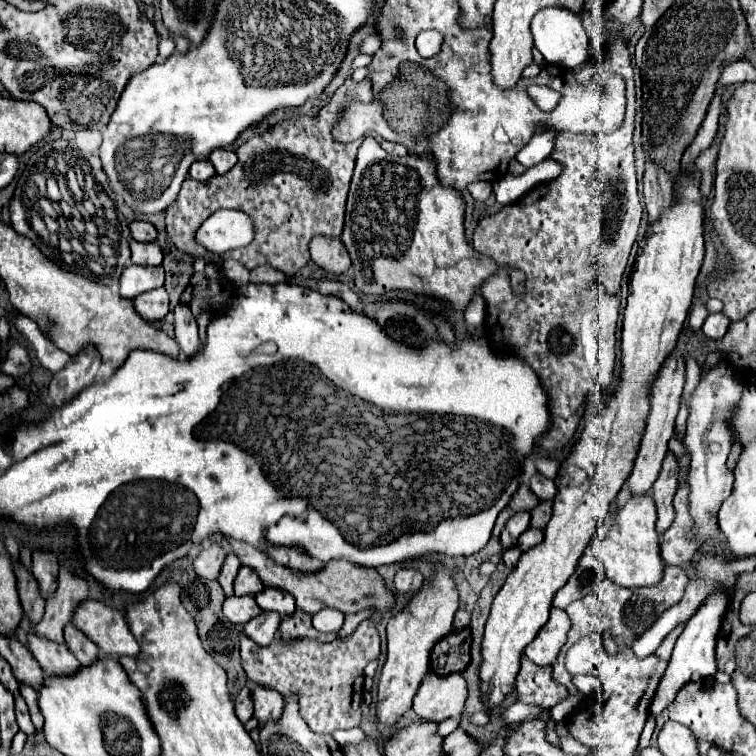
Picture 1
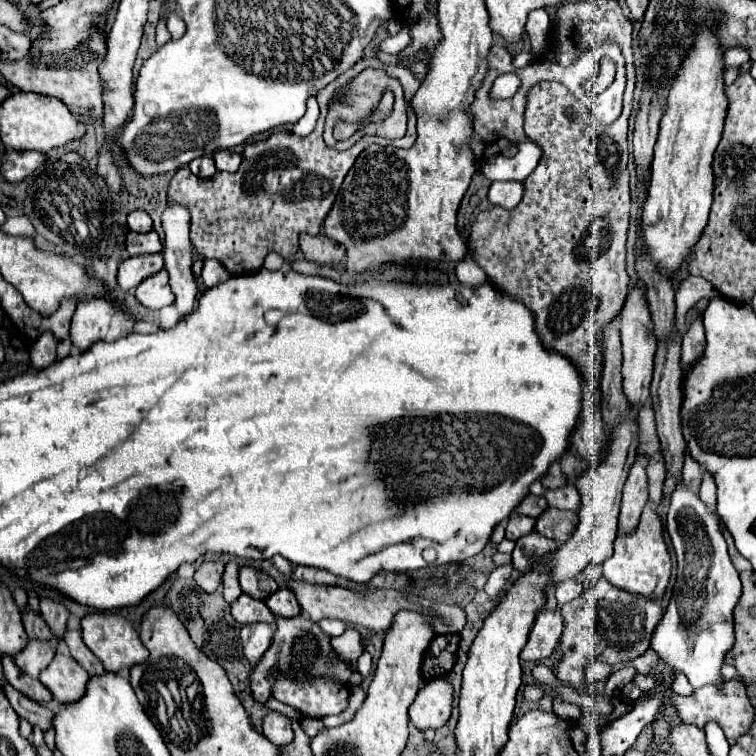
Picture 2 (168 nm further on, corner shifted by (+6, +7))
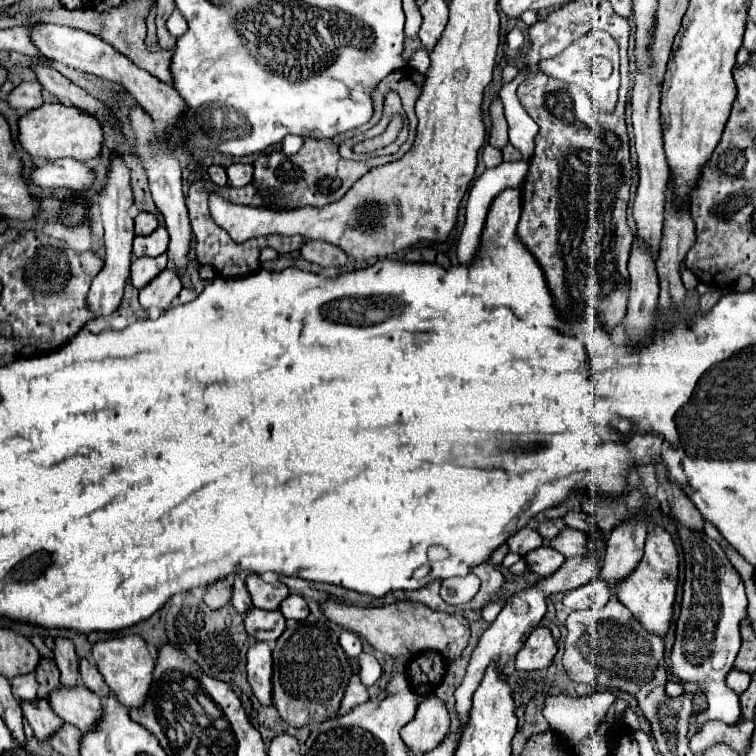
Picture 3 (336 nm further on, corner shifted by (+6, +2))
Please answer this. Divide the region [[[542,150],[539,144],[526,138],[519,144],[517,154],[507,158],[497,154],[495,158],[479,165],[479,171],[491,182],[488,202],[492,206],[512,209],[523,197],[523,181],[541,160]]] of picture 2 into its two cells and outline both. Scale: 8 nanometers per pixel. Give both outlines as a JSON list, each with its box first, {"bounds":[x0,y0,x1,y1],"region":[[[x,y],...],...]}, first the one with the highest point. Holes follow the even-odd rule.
[{"bounds":[479,138,542,182],"region":[[[526,138],[519,144],[517,154],[507,158],[497,154],[495,158],[486,160],[479,165],[479,171],[490,182],[494,181],[520,181],[523,182],[541,160],[542,150],[539,144]]]},{"bounds":[487,181,524,209],"region":[[[494,181],[490,186],[487,199],[489,205],[512,209],[523,197],[524,187],[520,181]]]}]

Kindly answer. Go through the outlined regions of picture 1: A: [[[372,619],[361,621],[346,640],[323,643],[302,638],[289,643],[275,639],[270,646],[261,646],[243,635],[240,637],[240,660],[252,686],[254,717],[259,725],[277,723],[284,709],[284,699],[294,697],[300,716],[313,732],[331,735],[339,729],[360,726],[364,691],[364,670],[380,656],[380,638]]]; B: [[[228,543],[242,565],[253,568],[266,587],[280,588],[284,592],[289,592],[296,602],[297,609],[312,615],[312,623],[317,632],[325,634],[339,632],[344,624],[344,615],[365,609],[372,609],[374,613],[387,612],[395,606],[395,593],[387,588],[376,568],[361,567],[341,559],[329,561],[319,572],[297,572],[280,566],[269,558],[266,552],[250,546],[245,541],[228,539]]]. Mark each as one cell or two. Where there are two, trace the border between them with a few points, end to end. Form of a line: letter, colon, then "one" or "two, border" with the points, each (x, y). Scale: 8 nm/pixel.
A: two, border (253, 685), (258, 684), (273, 689), (283, 699)
B: two, border (344, 614), (332, 607), (324, 607), (312, 615)

